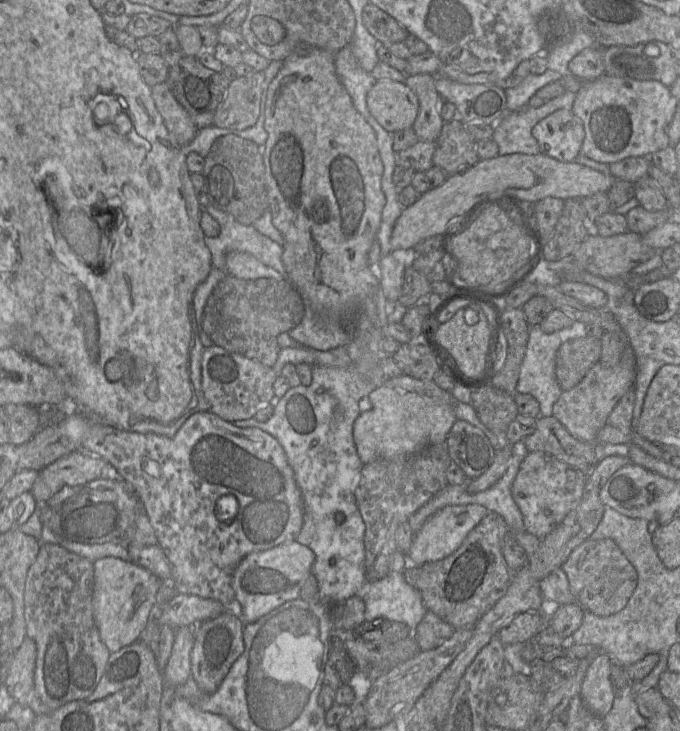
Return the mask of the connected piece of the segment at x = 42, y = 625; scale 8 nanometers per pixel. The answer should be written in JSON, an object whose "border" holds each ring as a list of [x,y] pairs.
{"border":[[[41,544],[27,572],[24,588],[26,636],[36,643],[34,687],[27,706],[36,714],[50,714],[64,704],[87,698],[102,677],[110,655],[102,643],[93,618],[93,562],[57,544]]]}

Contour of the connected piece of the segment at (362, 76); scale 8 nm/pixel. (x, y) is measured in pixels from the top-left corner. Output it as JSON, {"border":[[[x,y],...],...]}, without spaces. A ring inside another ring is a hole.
{"border":[[[350,43],[335,54],[335,69],[356,110],[366,119],[370,119],[372,114],[368,110],[366,97],[376,80],[371,73],[358,65],[352,54]]]}

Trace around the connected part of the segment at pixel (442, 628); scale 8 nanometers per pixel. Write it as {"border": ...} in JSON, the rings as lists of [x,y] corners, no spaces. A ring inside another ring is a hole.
{"border":[[[426,611],[415,632],[415,641],[421,651],[438,647],[450,638],[456,630],[433,612]]]}

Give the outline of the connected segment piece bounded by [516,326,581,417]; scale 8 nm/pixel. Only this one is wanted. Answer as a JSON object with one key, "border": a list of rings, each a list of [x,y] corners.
{"border":[[[530,326],[529,339],[526,346],[525,355],[521,364],[516,392],[530,394],[539,403],[540,416],[552,416],[553,406],[562,393],[555,373],[555,358],[560,346],[568,337],[581,334],[576,330],[563,330],[554,333],[545,333],[540,326]]]}

